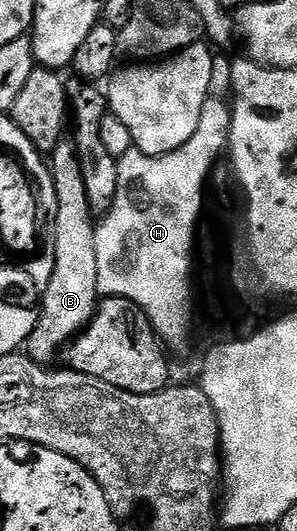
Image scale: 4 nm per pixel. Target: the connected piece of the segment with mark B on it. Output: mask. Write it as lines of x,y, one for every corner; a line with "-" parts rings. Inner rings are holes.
59,142
55,151
50,152
49,166
53,189
57,193
53,277
49,277
49,285
38,308
39,320
25,344
26,354
44,365
50,364
50,359
59,350
60,354
65,345
86,328
101,299
97,289
97,216
89,205
89,193
85,193
85,177
81,177
81,161
74,142

